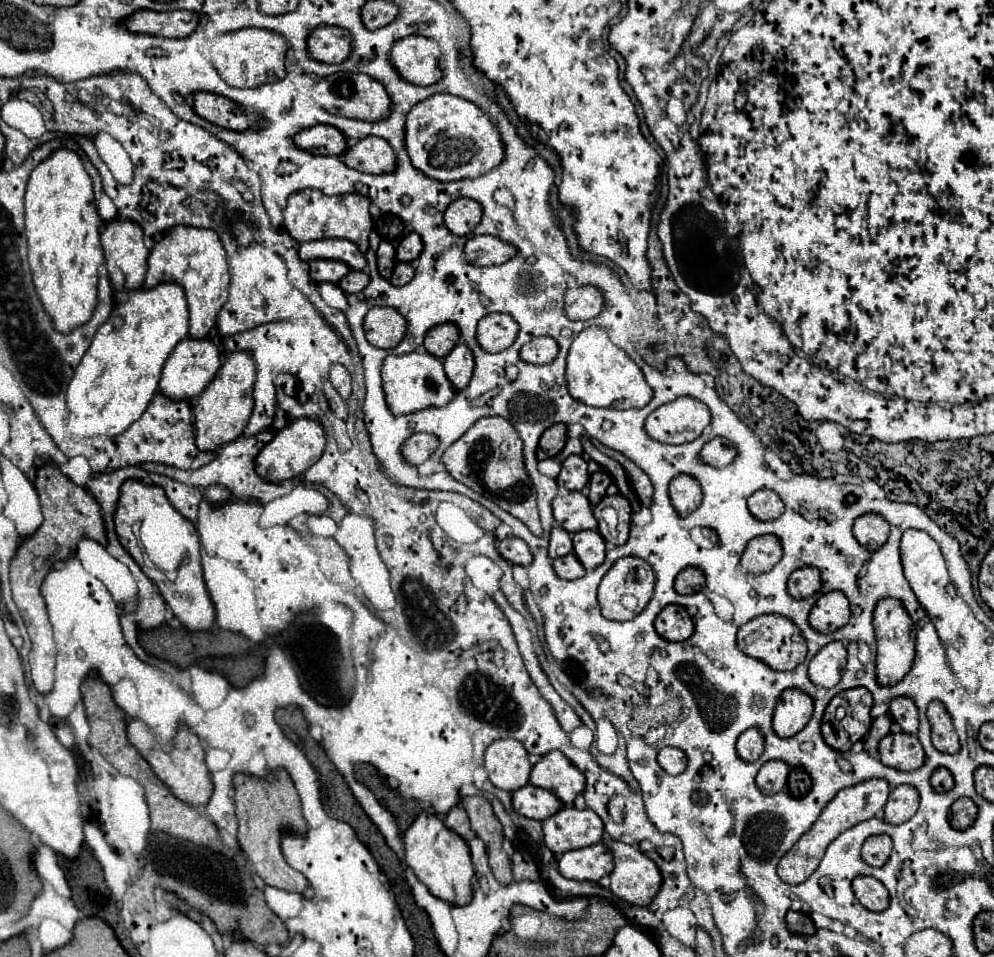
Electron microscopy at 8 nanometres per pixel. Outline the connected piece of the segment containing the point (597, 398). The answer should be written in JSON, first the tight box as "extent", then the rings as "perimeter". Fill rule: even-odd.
{"extent":[566,327,654,409],"perimeter":[[[600,327],[584,329],[570,345],[566,357],[566,383],[568,383],[568,393],[576,401],[586,403],[590,407],[604,407],[604,409],[644,407],[650,403],[654,395],[640,367],[620,347],[616,347],[608,339],[606,331]]]}

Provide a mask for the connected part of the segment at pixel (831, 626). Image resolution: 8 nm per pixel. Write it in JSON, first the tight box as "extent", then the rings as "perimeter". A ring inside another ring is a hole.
{"extent":[808,591,850,633],"perimeter":[[[840,591],[822,595],[810,611],[808,623],[818,633],[834,633],[850,619],[850,603]]]}

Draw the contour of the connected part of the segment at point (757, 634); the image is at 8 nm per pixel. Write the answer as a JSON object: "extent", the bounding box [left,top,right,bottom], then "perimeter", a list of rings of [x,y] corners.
{"extent":[736,615,808,671],"perimeter":[[[760,615],[748,621],[738,629],[736,643],[744,655],[766,663],[774,671],[792,671],[806,659],[806,651],[808,651],[800,629],[790,619],[780,615]]]}

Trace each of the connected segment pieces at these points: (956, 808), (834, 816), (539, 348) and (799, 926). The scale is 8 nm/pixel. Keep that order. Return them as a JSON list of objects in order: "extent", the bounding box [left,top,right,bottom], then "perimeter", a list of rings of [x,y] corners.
[{"extent":[950,797,978,831],"perimeter":[[[966,797],[958,799],[950,807],[950,825],[952,825],[952,829],[964,831],[964,829],[972,827],[972,823],[976,821],[976,813],[978,813],[978,809],[976,809],[972,799],[966,799]]]},{"extent":[778,779,890,885],"perimeter":[[[868,779],[864,783],[858,783],[854,787],[846,787],[842,789],[826,807],[824,811],[820,813],[818,821],[812,825],[812,829],[808,833],[804,833],[800,837],[800,841],[780,859],[778,863],[778,877],[788,883],[788,885],[798,885],[802,881],[806,881],[818,867],[826,847],[830,845],[830,841],[834,841],[842,831],[854,827],[856,823],[862,823],[862,821],[868,821],[876,815],[880,815],[880,811],[884,809],[886,801],[888,801],[888,793],[890,793],[890,787],[884,779]]]},{"extent":[520,337,558,365],"perimeter":[[[534,337],[520,351],[520,359],[534,365],[552,363],[556,355],[558,355],[558,345],[552,337]]]},{"extent":[786,911,816,935],"perimeter":[[[788,911],[786,913],[786,925],[794,935],[814,935],[816,933],[816,927],[814,927],[812,919],[804,913]]]}]

